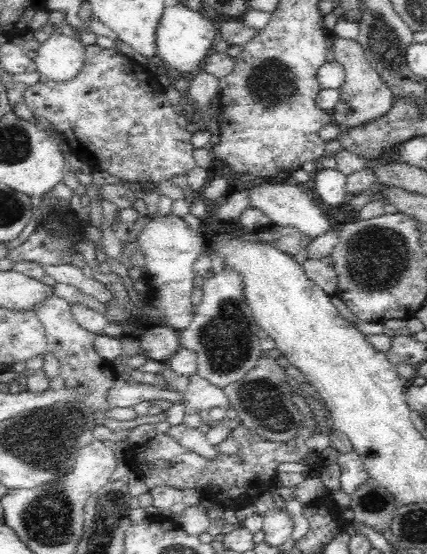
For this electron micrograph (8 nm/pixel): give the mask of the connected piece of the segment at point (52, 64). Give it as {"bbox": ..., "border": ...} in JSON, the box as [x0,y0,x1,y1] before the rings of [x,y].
{"bbox":[35,32,85,81],"border":[[[54,32],[38,47],[35,63],[38,72],[50,81],[70,80],[82,70],[85,60],[85,46],[80,40]]]}

